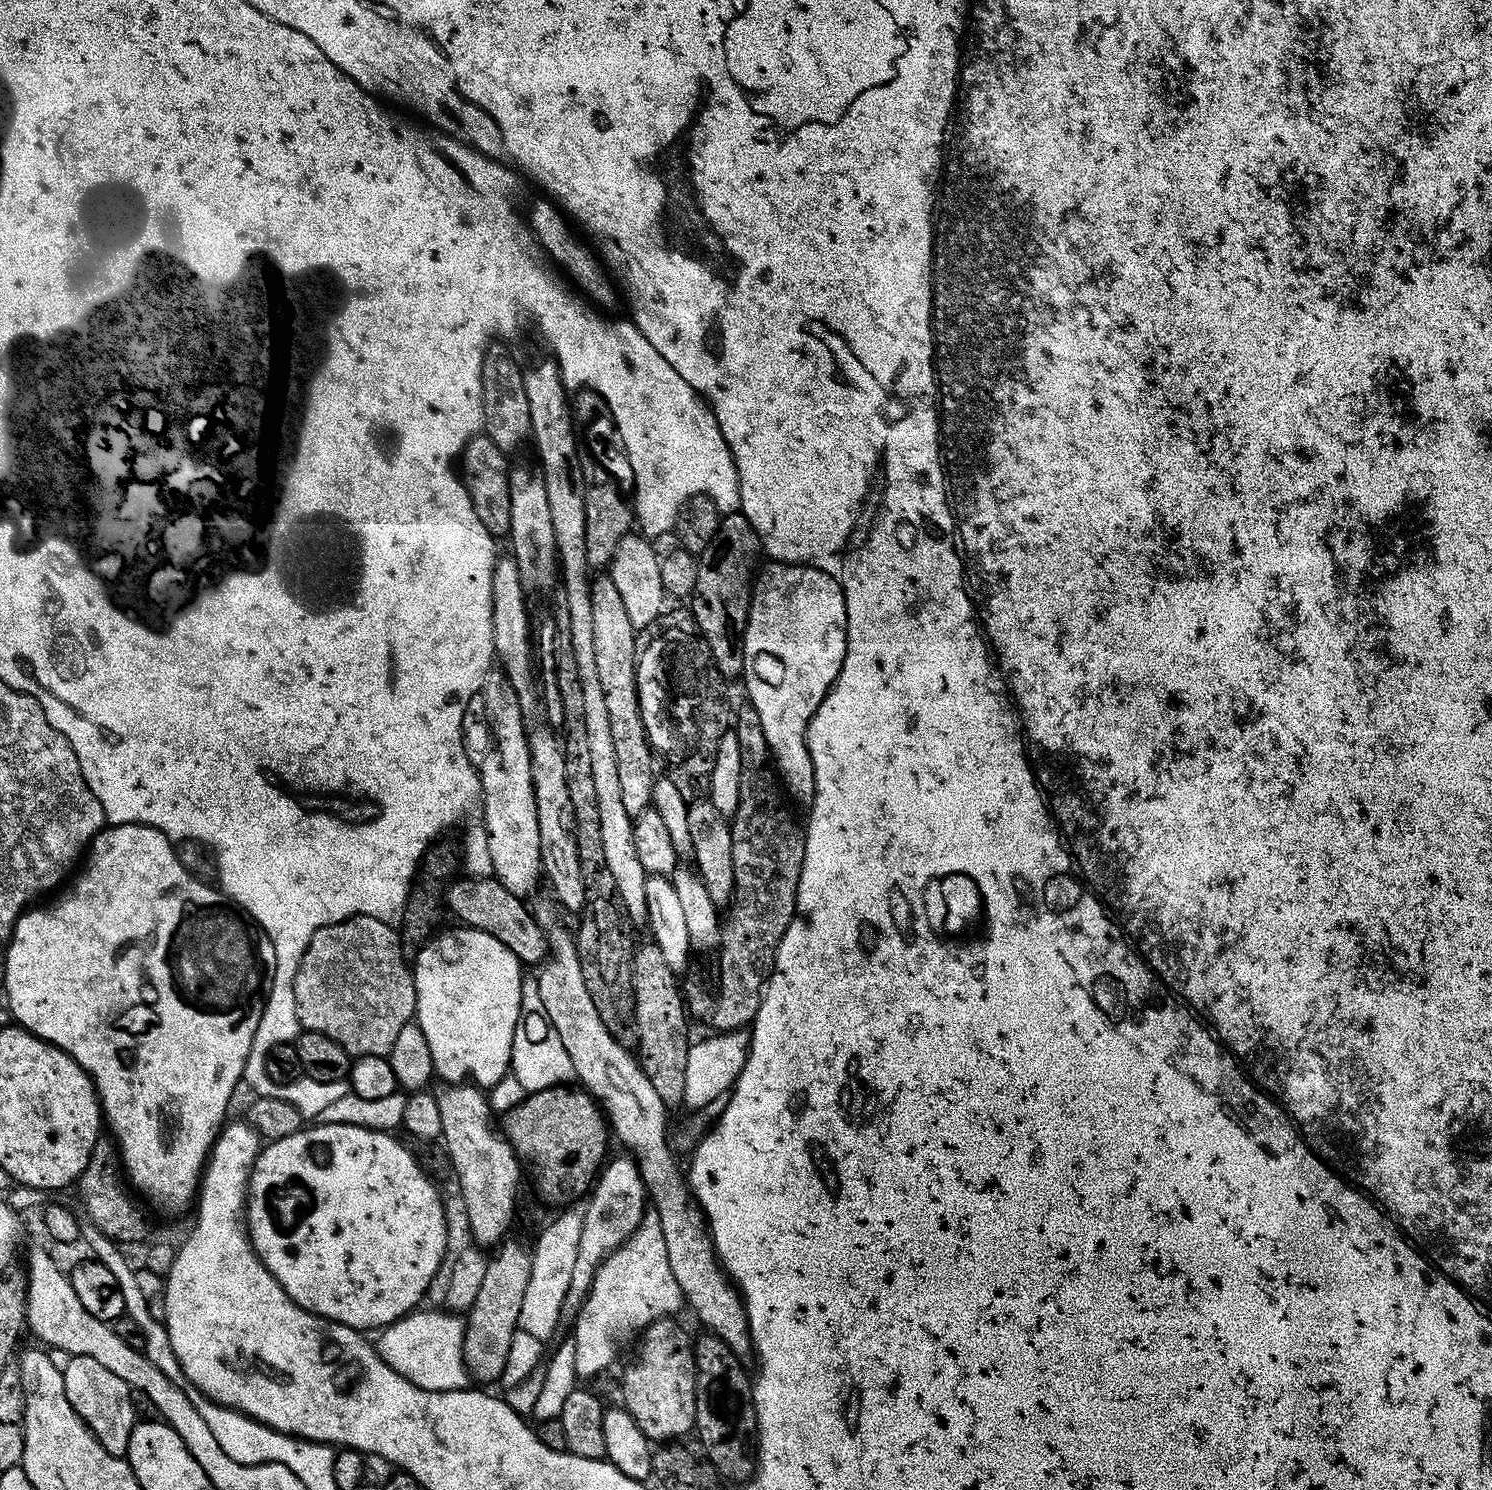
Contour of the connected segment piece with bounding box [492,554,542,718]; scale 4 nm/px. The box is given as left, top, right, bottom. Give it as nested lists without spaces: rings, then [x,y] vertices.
[[[501,555],[496,561],[492,583],[495,659],[507,676],[510,686],[514,686],[514,694],[518,694],[522,714],[526,718],[532,718],[536,711],[541,711],[542,706],[538,697],[538,686],[535,686],[536,682],[532,678],[532,636],[528,633],[528,604],[524,601],[524,594],[526,587],[520,579],[520,571],[515,560],[511,555]]]

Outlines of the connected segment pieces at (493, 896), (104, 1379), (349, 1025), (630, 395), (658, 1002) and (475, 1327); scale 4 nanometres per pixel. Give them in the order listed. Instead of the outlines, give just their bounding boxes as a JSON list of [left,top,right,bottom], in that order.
[[445,876,548,965],[63,1356,138,1458],[294,916,416,1058],[582,318,740,538],[632,942,690,1110],[464,1238,532,1381]]

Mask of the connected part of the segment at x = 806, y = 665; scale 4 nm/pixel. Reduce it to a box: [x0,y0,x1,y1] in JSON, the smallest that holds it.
[742,562,846,802]

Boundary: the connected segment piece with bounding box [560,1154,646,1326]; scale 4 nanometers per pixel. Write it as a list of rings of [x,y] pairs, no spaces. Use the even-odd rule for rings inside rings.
[[[623,1154],[617,1160],[609,1159],[601,1167],[587,1197],[588,1208],[583,1209],[582,1234],[578,1241],[578,1254],[574,1261],[574,1271],[566,1298],[562,1298],[560,1323],[572,1326],[583,1308],[584,1301],[592,1290],[592,1283],[604,1259],[615,1248],[620,1247],[640,1228],[646,1211],[646,1189],[640,1176],[639,1163],[631,1155]]]

